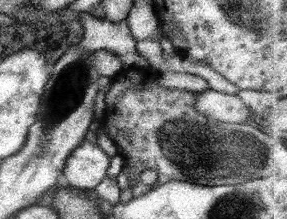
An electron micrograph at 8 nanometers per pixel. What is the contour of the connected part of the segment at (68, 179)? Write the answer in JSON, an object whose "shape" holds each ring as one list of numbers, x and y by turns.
{"shape":[[84,140,67,157,62,181,77,189,93,189,107,175,110,161,97,143]]}

